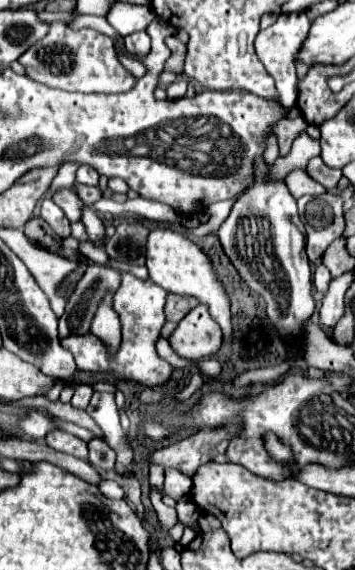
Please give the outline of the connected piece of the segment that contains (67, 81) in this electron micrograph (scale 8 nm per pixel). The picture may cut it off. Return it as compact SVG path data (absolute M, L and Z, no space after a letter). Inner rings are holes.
M61 21L49 25L49 33L29 47L19 63L25 67L27 75L33 81L39 81L47 87L79 93L125 93L135 85L135 77L119 63L113 43L107 35L101 35L93 29L71 29Z

